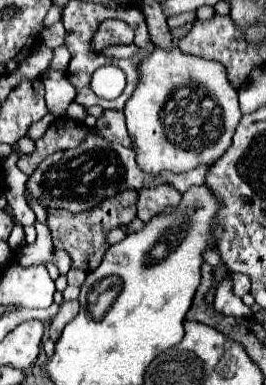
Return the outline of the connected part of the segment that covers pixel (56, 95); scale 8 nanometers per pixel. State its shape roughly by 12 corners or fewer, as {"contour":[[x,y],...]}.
{"contour":[[48,68],[42,74],[50,114],[66,116],[76,90],[66,74]]}

